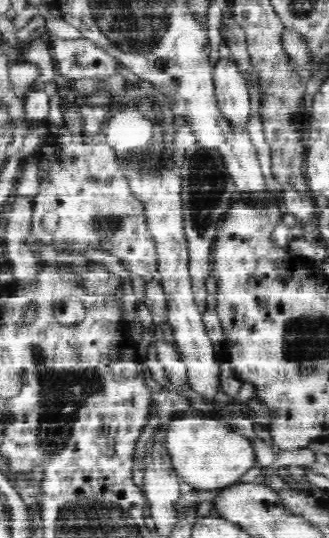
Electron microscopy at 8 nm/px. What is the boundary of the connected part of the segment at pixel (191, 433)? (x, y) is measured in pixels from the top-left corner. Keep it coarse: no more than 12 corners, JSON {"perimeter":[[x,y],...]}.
{"perimeter":[[213,418],[162,419],[173,471],[201,490],[234,483],[254,464],[251,443]]}

